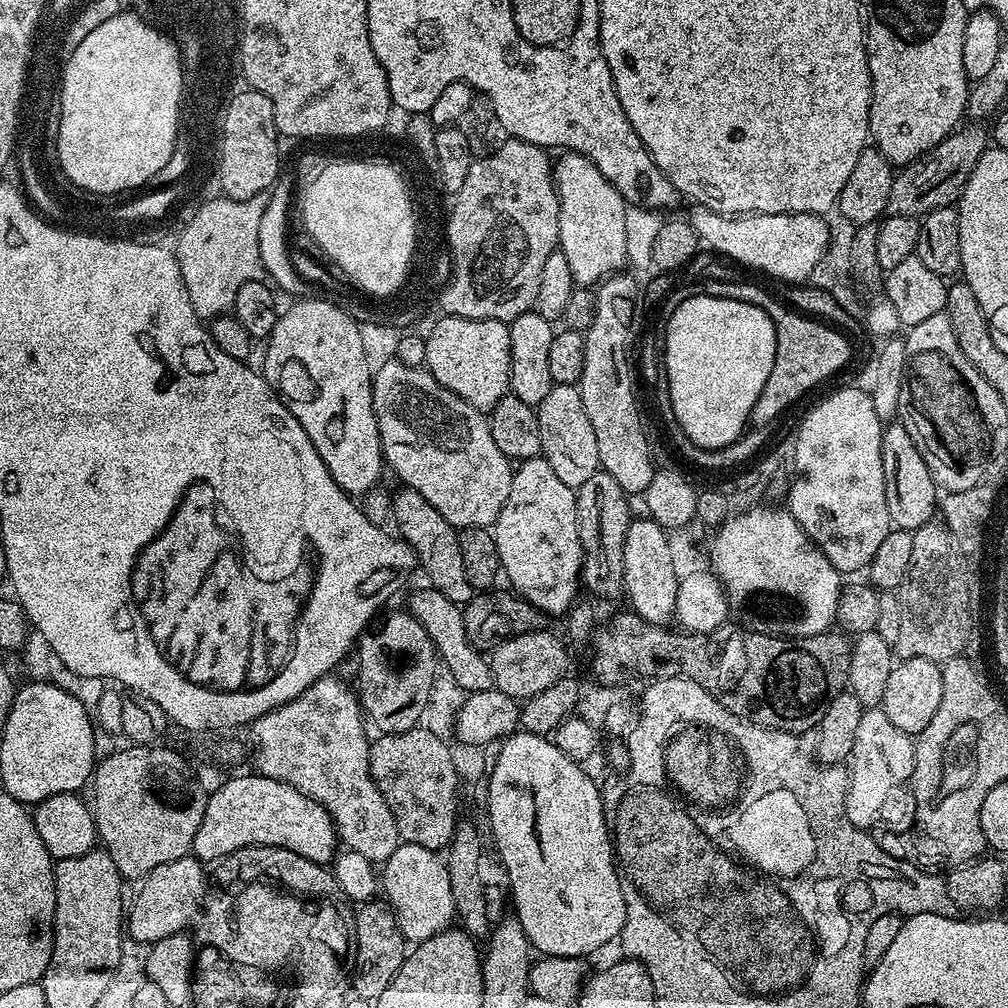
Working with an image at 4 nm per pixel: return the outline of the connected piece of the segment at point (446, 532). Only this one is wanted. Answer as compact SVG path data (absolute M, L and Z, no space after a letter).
M401 487L400 493L392 500L392 512L400 523L398 535L406 541L409 548L416 554L419 567L429 576L431 587L441 591L450 601L463 606L472 599L474 589L466 578L466 565L462 563L462 546L460 545L460 532L453 528L422 494L413 488Z

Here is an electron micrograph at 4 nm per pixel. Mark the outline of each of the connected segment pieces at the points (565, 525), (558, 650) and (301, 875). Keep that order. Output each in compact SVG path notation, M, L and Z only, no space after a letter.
M543 455L530 457L513 471L510 498L506 506L502 506L500 516L495 522L494 535L503 575L506 580L508 576L509 582L512 583L509 584L511 591L533 604L539 612L549 617L560 615L563 617L577 602L576 591L581 591L582 588L584 551L578 530L575 491L566 486L566 482L559 480L558 474L554 474L550 462L546 462Z
M549 630L527 632L509 640L503 640L490 652L493 682L497 690L511 700L523 702L531 696L542 694L554 682L558 682L569 671L568 652L564 644Z
M255 844L239 848L231 852L229 856L221 856L215 868L216 880L220 883L217 885L220 886L271 882L300 898L328 896L332 891L335 893L338 888L335 871L331 867L310 862L310 858L302 858L302 854L294 854L294 850L286 850L282 846Z

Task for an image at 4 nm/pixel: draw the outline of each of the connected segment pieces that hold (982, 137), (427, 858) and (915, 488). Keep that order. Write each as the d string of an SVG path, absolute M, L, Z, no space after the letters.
M972 122L965 126L957 127L956 131L951 132L938 146L934 146L925 156L919 156L912 164L905 164L893 175L892 185L890 186L890 198L888 199L887 215L889 216L915 216L922 218L939 208L947 208L955 205L960 199L962 190L982 154L987 152L990 147L990 132L987 127L979 123Z
M401 842L398 850L394 850L394 854L390 854L390 858L384 861L382 871L384 892L388 895L386 900L396 915L405 941L428 940L453 923L456 907L454 894L450 894L450 874L447 863L437 853L417 844Z
M892 422L884 428L882 438L882 474L886 490L886 510L890 510L893 528L915 532L917 528L933 523L938 512L936 479L930 474L914 438L906 434L903 424Z

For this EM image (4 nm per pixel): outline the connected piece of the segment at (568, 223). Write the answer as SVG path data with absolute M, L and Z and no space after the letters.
M567 150L554 160L556 193L560 196L558 210L558 251L566 254L570 274L574 274L577 285L596 286L615 276L629 263L626 250L626 214L629 205L614 190L614 186L586 158L577 152Z

